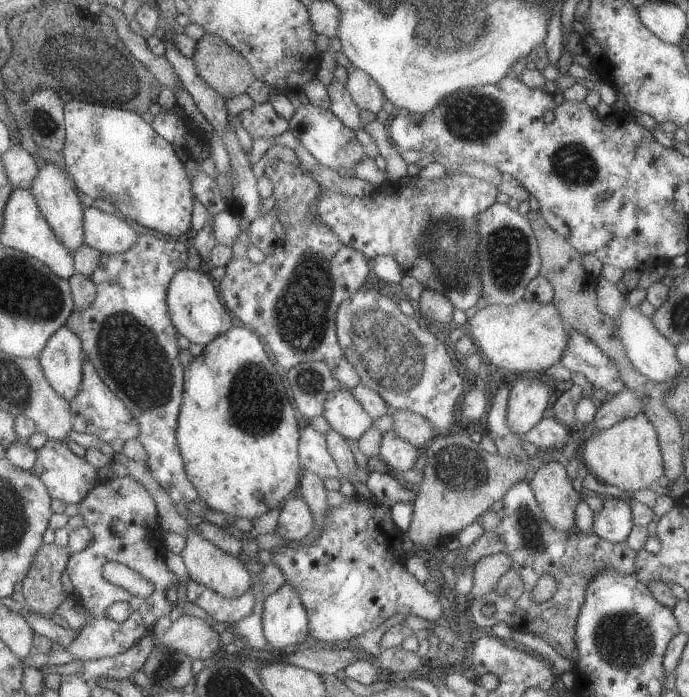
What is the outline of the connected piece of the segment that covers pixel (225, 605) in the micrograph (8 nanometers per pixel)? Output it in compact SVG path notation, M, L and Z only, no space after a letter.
M207 588L194 601L194 604L203 609L208 618L212 618L217 622L235 625L253 612L255 595L254 590L251 589L245 596L231 599Z

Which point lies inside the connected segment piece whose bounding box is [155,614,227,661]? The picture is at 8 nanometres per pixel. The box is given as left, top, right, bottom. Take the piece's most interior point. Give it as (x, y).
(197, 638)

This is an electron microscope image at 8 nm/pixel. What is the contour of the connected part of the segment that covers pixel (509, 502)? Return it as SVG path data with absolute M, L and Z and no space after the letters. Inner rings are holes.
M521 480L509 488L504 499L504 507L498 512L501 526L496 531L503 536L507 548L505 553L512 557L512 569L517 570L525 582L525 592L520 598L503 597L497 589L476 598L472 602L470 612L479 627L492 628L497 622L507 622L516 631L533 633L542 640L551 640L559 646L561 656L566 657L576 648L574 645L575 622L581 604L584 604L585 588L593 576L601 574L603 568L613 568L621 574L635 572L636 552L626 542L611 544L597 534L583 534L579 530L573 532L557 532L551 530L545 522L544 514L537 505L536 493L529 480ZM542 576L551 576L557 582L557 592L544 602L537 602L533 592L537 588L537 580ZM491 604L495 612L485 616L481 608Z

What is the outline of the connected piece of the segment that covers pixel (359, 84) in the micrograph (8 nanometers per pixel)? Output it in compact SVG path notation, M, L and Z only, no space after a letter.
M349 64L347 70L347 89L351 92L353 100L361 110L370 111L376 115L381 110L388 110L390 105L387 98L373 76L353 64Z

